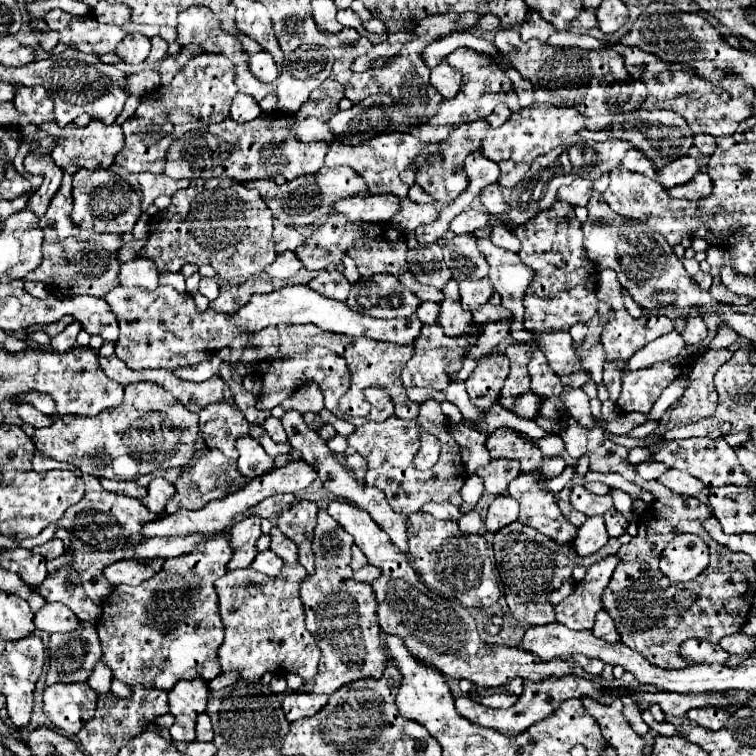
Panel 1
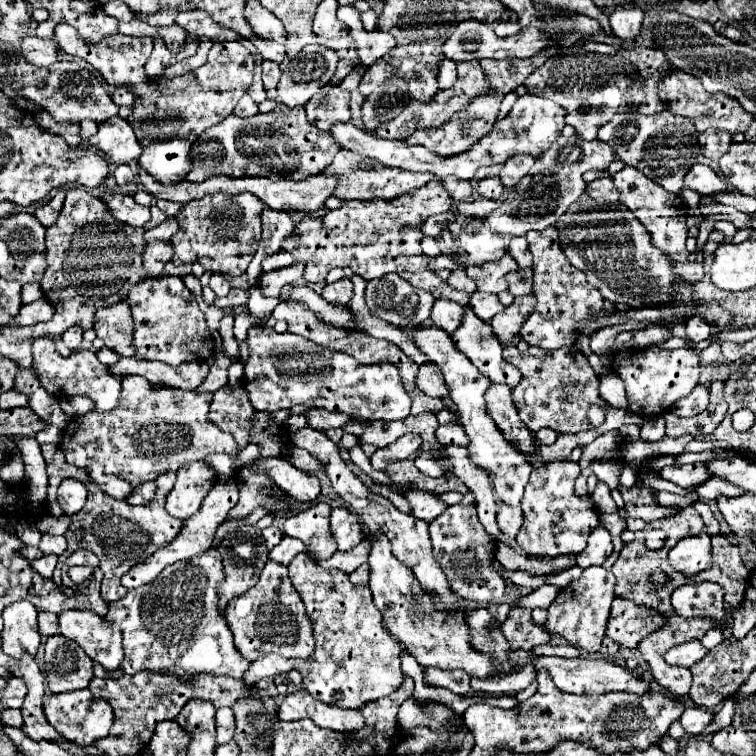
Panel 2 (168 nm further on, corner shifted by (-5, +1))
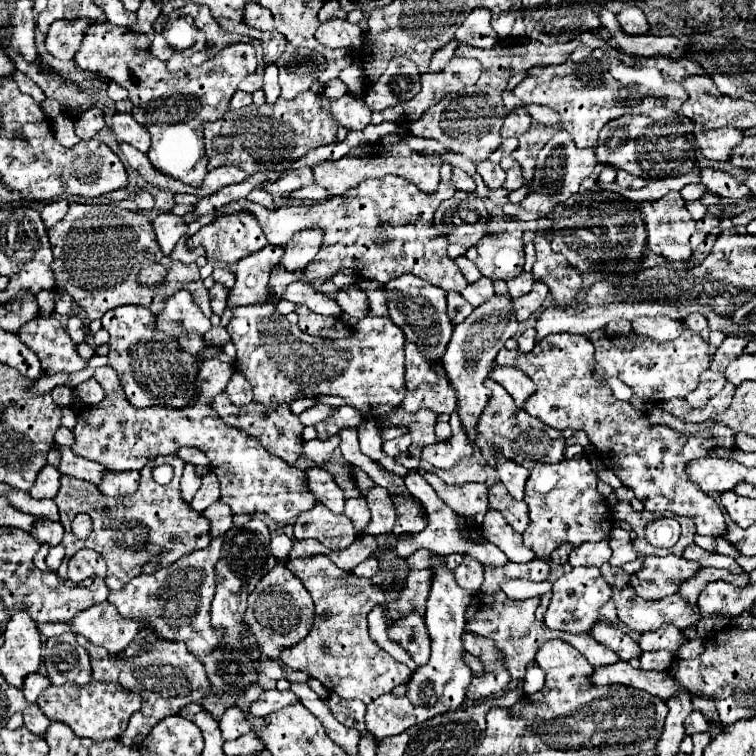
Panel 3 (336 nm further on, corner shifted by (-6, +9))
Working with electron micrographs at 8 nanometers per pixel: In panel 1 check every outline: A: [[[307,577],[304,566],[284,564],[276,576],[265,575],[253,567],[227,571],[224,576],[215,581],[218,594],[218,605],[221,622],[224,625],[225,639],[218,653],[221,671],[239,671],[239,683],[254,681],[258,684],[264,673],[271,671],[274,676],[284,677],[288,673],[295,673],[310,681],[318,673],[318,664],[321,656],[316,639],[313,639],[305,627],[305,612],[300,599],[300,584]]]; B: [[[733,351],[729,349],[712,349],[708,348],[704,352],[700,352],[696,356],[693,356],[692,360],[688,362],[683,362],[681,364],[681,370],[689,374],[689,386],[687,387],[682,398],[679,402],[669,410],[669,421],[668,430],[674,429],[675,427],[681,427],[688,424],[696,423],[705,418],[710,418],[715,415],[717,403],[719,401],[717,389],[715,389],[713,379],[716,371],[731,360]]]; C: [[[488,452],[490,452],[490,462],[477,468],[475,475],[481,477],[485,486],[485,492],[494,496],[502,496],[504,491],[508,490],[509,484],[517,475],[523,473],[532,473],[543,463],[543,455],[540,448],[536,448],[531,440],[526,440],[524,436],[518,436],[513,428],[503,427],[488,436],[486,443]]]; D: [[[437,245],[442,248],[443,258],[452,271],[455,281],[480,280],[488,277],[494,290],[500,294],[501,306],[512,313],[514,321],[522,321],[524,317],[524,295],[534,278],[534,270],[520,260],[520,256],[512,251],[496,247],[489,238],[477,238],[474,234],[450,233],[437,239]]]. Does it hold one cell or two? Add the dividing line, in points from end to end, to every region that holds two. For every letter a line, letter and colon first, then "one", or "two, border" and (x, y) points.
A: one
B: one
C: two, border (491, 458), (515, 458), (523, 471)
D: two, border (477, 238), (476, 245), (488, 264), (487, 276)

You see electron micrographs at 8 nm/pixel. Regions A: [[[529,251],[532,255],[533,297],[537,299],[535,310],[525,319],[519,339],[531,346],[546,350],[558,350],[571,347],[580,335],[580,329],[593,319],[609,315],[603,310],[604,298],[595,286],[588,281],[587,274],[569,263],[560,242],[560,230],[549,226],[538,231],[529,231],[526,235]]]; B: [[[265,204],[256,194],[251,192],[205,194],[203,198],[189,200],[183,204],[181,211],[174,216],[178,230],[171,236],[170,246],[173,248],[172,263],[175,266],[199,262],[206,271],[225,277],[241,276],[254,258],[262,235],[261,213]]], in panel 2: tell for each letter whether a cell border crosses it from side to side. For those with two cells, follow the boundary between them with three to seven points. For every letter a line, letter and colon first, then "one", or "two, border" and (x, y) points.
A: one
B: one

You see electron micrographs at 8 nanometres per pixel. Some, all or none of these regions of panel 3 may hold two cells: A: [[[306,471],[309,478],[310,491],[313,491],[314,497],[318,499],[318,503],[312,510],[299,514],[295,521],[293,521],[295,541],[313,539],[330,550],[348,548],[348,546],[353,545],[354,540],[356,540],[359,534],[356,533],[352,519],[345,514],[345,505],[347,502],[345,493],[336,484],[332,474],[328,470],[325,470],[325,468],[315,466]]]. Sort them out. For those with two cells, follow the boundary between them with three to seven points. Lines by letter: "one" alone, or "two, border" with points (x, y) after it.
A: two, border (318, 503), (321, 502), (335, 513), (344, 513)

